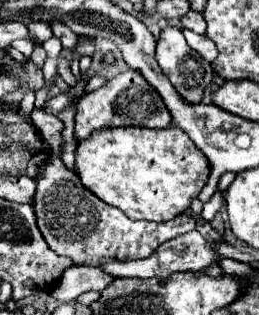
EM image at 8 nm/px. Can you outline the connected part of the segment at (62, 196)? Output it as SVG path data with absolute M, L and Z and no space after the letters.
M50 157L44 175L36 179L38 191L34 197L34 209L38 217L38 229L42 231L50 249L58 255L68 257L74 265L100 265L106 259L134 261L146 259L164 241L170 241L196 227L196 219L190 211L176 215L172 221L152 223L152 221L132 221L120 209L102 203L94 193L82 187L78 175L68 171L58 157Z

